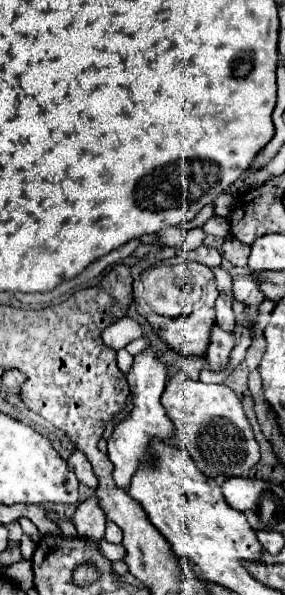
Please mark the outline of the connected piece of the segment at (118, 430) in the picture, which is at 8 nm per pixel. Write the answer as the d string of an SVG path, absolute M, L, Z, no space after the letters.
M145 350L143 354L135 356L133 368L125 376L127 376L127 382L129 382L129 388L131 388L131 396L133 396L133 406L135 408L131 410L131 414L123 422L119 422L113 428L113 434L107 440L107 456L109 456L109 460L115 466L113 478L115 478L117 486L123 488L123 490L129 488L129 482L131 482L133 474L137 472L139 464L149 458L149 450L151 450L149 444L153 440L167 442L167 440L171 440L171 436L175 432L171 420L165 416L165 410L163 410L163 406L159 402L159 398L161 398L161 394L165 390L167 368L165 368L163 362L159 362L155 352L153 350Z

